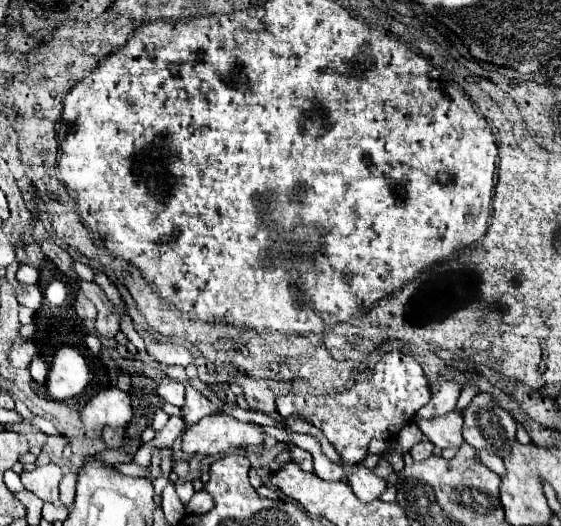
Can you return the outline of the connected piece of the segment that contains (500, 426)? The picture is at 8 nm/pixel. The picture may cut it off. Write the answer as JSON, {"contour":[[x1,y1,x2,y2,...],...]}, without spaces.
{"contour":[[476,394,464,416,464,440,474,450,486,450,506,460,516,440,516,422,498,404,492,404,492,396]]}

